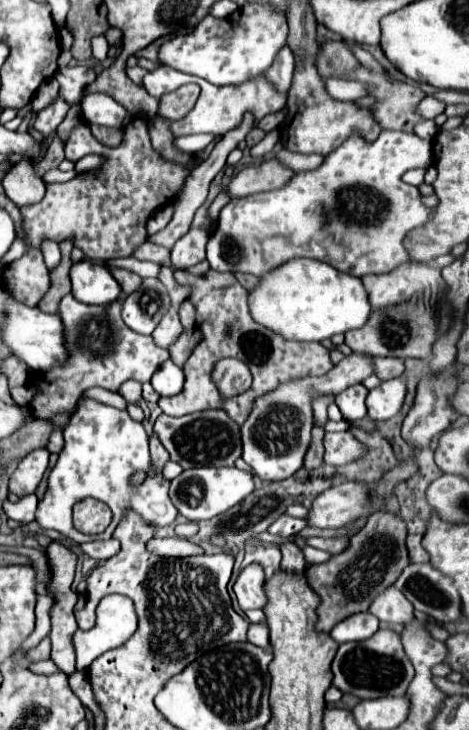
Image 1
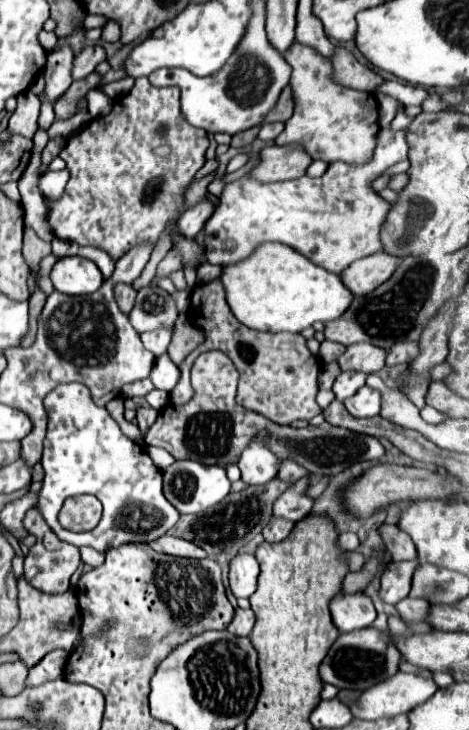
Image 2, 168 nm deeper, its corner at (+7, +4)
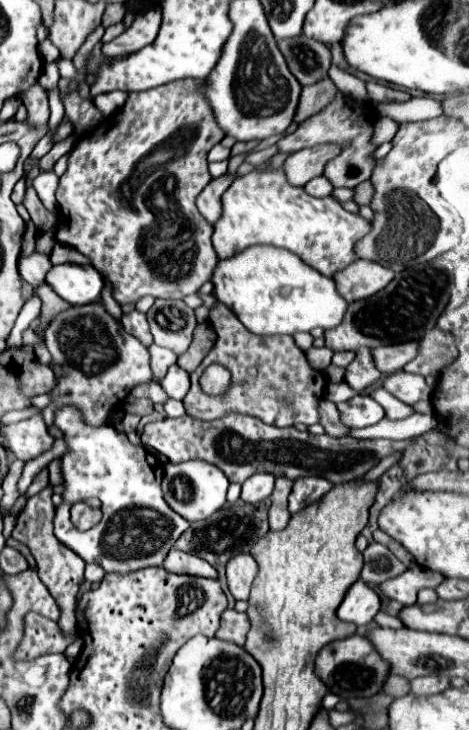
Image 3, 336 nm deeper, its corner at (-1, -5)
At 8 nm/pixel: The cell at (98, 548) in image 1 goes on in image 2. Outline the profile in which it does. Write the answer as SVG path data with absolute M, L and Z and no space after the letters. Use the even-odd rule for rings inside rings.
M84 546L84 548L80 548L80 554L82 554L82 562L92 566L92 568L96 568L96 566L100 566L104 562L104 554L100 554L96 548Z

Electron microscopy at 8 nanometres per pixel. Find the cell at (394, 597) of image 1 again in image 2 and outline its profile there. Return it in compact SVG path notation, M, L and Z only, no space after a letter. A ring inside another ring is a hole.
M390 562L380 578L380 590L378 596L386 604L396 604L402 598L408 596L410 590L410 578L412 570L416 570L418 562Z

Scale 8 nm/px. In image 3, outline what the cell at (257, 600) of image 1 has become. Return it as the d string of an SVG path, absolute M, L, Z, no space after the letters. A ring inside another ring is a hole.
M236 555L226 563L228 589L234 599L248 599L250 585L256 575L256 561L250 555Z

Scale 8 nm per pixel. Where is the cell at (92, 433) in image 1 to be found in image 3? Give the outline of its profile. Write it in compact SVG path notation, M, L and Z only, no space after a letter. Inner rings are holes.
M74 407L56 411L56 427L64 433L70 451L62 455L66 493L64 503L56 507L54 535L86 563L98 563L106 573L162 565L176 539L190 525L162 499L162 463L158 465L158 459L144 447L134 447L126 433L112 425L90 427L82 423L80 411ZM86 497L102 501L102 521L88 531L78 531L70 521L70 507Z

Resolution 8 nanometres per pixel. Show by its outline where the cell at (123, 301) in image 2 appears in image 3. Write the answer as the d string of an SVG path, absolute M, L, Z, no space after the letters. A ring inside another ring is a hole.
M130 311L128 315L122 315L122 325L124 325L124 331L128 331L132 337L136 337L142 345L146 345L146 347L152 345L152 333L148 329L148 321L146 321L144 313Z

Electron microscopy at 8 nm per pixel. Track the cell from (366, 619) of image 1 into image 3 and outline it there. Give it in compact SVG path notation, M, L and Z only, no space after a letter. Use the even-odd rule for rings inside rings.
M358 579L346 591L346 597L344 597L342 605L338 607L338 617L342 621L356 623L360 627L360 625L370 625L370 621L374 619L374 615L378 611L380 611L378 593L368 583Z

